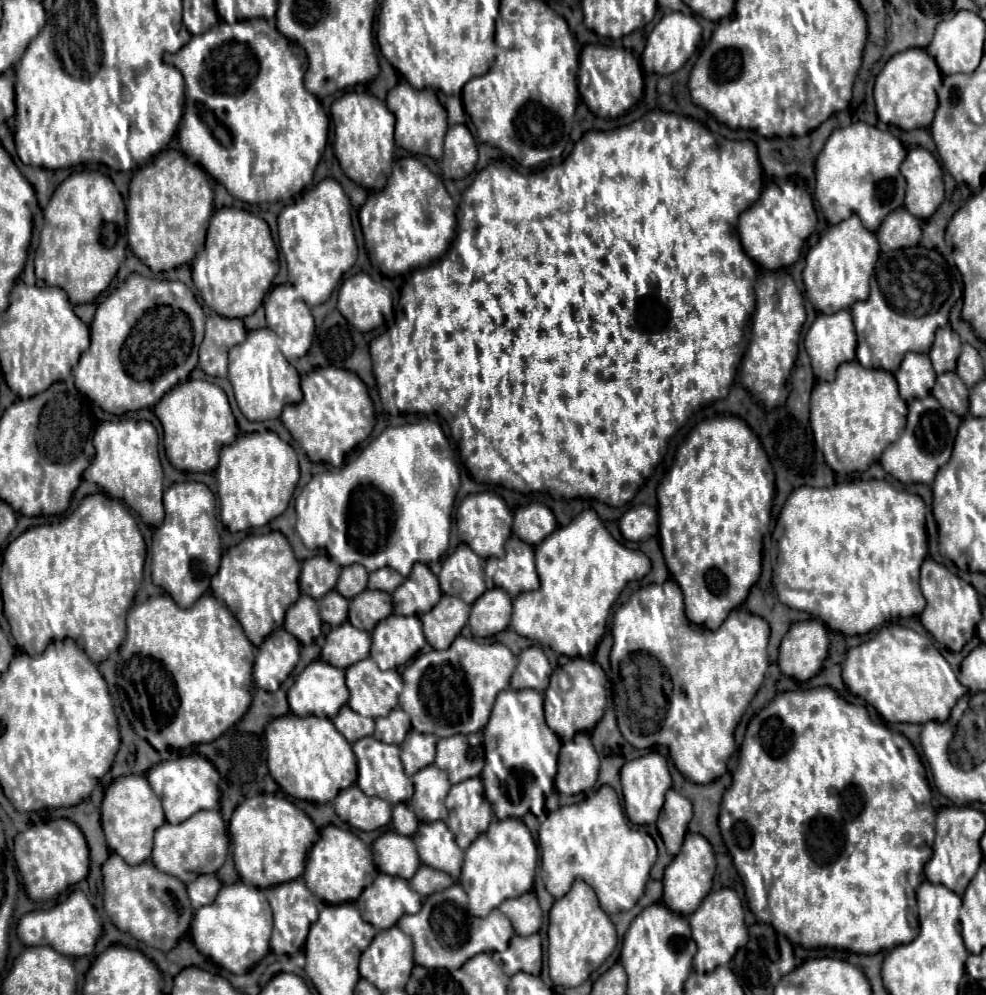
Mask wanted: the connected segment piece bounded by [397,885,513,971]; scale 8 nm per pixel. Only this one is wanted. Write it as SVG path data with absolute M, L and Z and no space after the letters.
M451 885L447 891L429 895L423 903L423 909L415 915L403 915L397 921L397 927L413 939L415 963L429 969L459 969L467 959L477 953L495 953L505 951L509 939L513 937L511 921L499 911L493 909L485 919L473 917L467 911L467 895L461 885Z

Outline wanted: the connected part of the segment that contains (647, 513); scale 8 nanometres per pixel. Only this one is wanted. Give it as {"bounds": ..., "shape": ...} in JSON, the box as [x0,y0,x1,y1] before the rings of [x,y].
{"bounds":[619,505,659,541],"shape":[[[647,505],[633,507],[621,517],[619,529],[627,541],[645,541],[659,531],[657,511]]]}

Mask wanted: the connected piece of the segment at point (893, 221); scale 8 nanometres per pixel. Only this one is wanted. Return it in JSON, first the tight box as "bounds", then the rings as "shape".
{"bounds":[877,207,921,251],"shape":[[[905,207],[891,211],[877,231],[881,251],[895,251],[903,247],[913,247],[921,239],[921,221],[915,219]]]}

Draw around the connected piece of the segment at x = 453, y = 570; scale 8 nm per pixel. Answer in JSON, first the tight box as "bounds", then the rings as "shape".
{"bounds":[439,545,485,603],"shape":[[[459,545],[455,553],[451,553],[443,561],[439,583],[445,595],[473,603],[479,595],[485,593],[485,573],[481,557],[475,555],[467,545]]]}

